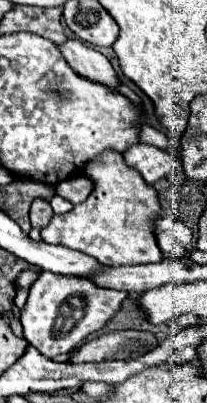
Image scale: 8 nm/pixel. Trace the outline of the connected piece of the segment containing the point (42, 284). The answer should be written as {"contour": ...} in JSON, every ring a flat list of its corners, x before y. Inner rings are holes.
{"contour":[[42,272,30,286,30,296,26,308,22,310,20,322,24,328,24,338,48,358,72,352,74,346,78,346,88,334,100,330,120,310,126,296,128,294,122,290,100,288,88,278]]}

